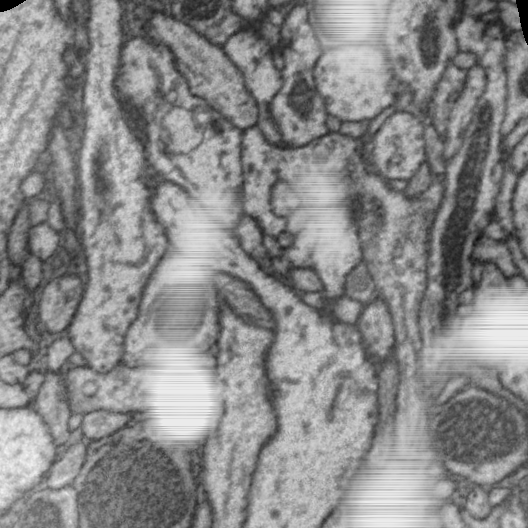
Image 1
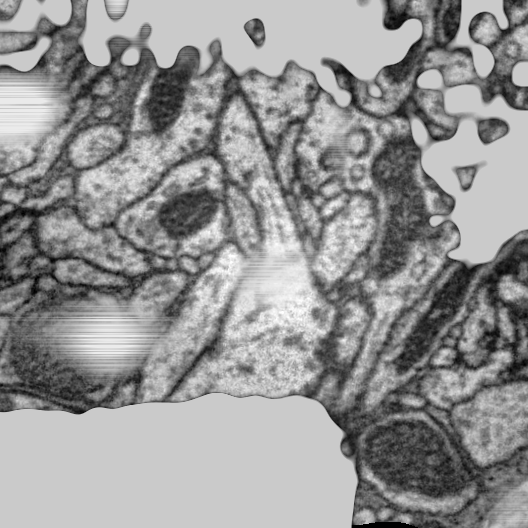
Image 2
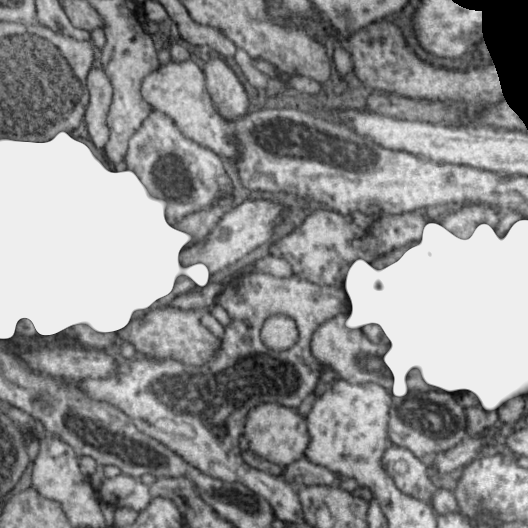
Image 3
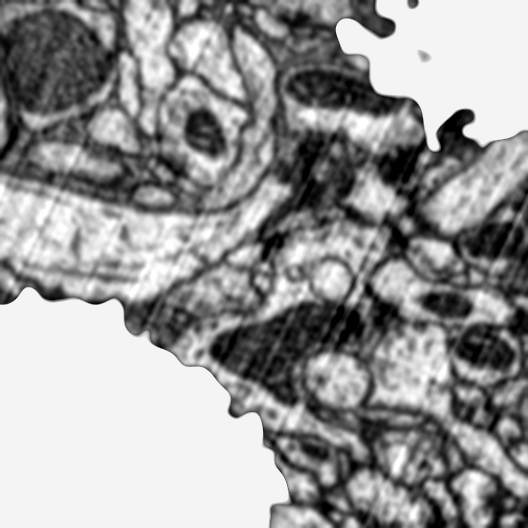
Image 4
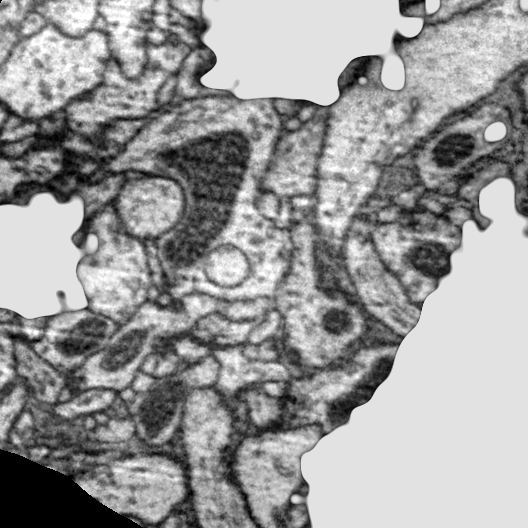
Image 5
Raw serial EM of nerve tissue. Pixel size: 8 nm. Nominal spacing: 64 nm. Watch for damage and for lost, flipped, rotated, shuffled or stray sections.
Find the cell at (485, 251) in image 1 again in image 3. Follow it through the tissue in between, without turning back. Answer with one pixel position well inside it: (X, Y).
(124, 517)

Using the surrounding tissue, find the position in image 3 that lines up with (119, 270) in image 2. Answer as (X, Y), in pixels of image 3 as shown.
(105, 126)

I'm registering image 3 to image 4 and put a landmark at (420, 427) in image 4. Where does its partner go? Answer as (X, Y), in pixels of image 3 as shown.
(351, 488)

